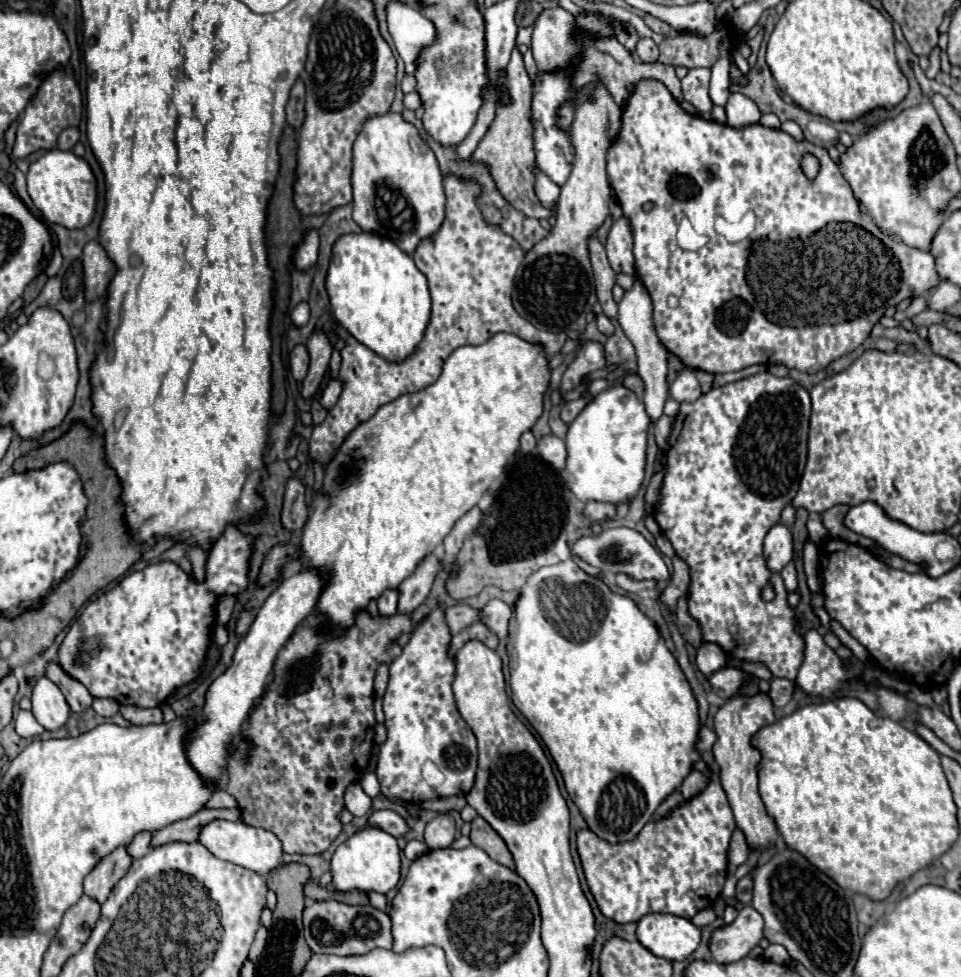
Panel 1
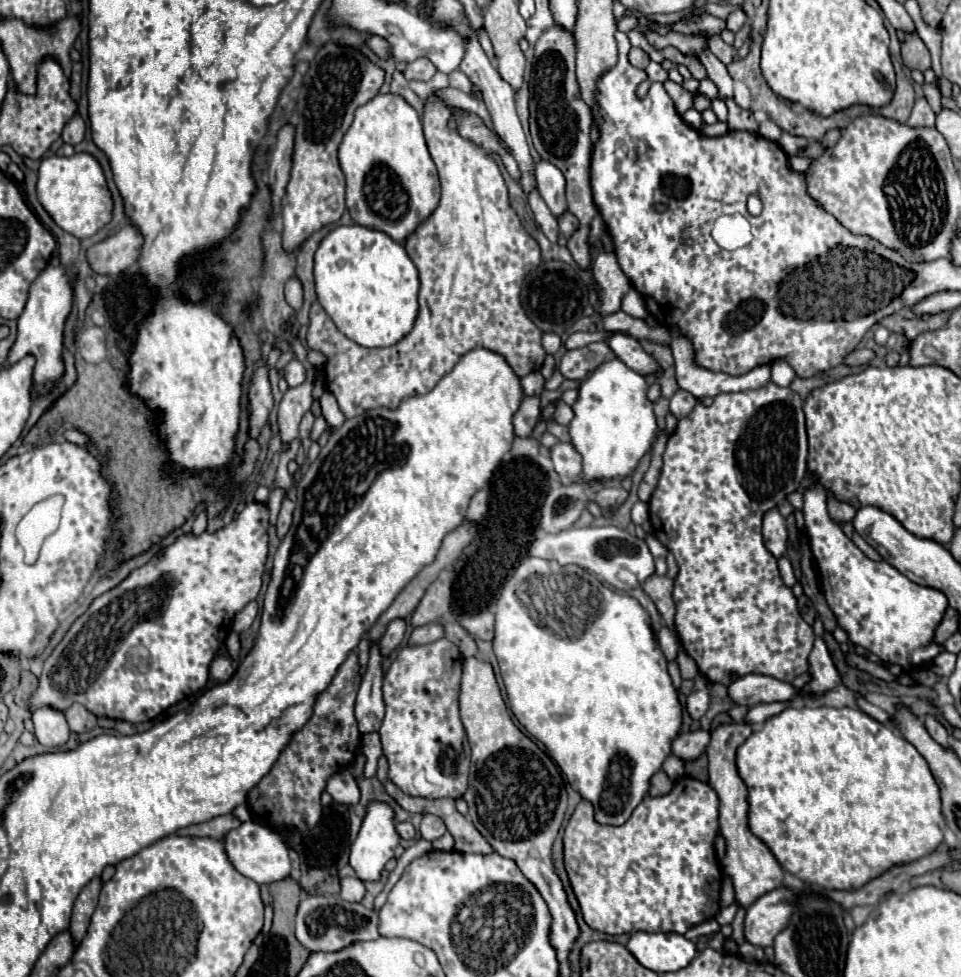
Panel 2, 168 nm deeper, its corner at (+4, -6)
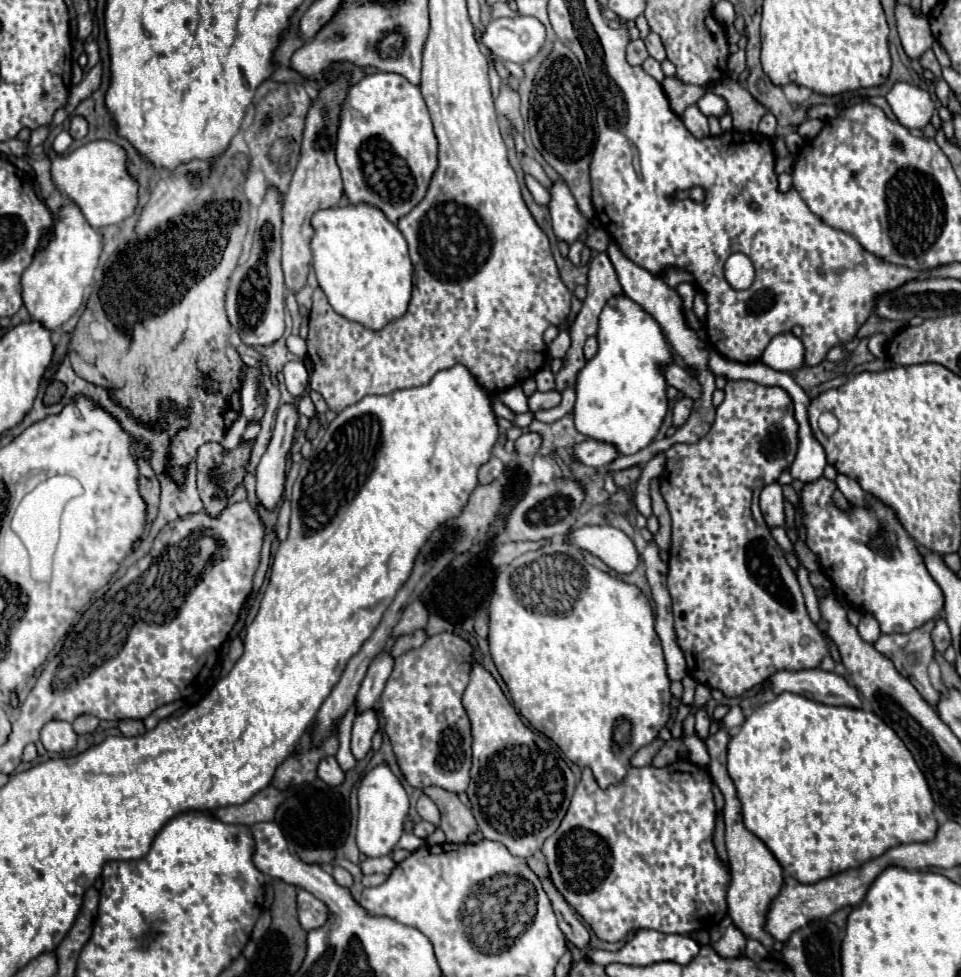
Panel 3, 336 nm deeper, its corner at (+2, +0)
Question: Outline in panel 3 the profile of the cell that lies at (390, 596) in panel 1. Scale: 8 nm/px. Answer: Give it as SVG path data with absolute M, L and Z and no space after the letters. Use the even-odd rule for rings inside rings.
M370 708L368 712L356 714L352 726L352 754L356 760L362 760L370 752L370 740L378 730L378 712Z

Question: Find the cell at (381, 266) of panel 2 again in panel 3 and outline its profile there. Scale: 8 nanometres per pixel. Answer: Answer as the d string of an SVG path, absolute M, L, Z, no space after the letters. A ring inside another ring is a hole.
M350 204L346 208L334 206L316 212L312 218L312 226L316 230L310 242L312 268L330 306L340 316L352 322L360 322L372 330L380 330L388 322L404 316L412 298L412 262L402 232L384 216L384 212L368 204Z

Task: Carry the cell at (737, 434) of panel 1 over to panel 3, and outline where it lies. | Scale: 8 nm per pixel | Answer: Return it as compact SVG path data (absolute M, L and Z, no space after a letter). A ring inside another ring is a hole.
M736 380L736 382L726 382L724 386L724 400L716 408L716 420L710 428L710 432L698 442L698 444L676 444L666 452L668 466L662 476L660 492L666 500L670 518L672 518L672 546L670 546L670 560L668 560L668 590L674 602L674 624L676 624L676 636L678 644L686 656L688 664L688 674L708 686L708 688L718 688L724 692L728 698L736 698L744 694L746 690L762 684L768 676L780 670L808 670L808 668L818 668L820 660L828 656L828 646L820 634L820 630L814 626L814 622L806 614L804 606L804 596L800 590L800 584L796 580L796 574L788 566L784 552L778 548L776 540L770 534L770 528L762 518L758 518L758 494L764 486L778 482L780 474L784 470L790 470L794 464L798 452L798 422L794 418L794 402L790 394L778 386L762 386L756 382L748 380ZM684 462L692 462L692 466L684 466Z

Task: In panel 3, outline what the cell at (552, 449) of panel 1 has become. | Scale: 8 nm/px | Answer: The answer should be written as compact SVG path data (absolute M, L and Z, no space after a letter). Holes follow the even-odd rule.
M584 440L580 444L576 444L572 448L572 454L574 458L584 464L584 466L590 466L590 468L596 468L596 470L602 470L606 468L616 456L616 448L610 446L610 444L600 444L596 440Z

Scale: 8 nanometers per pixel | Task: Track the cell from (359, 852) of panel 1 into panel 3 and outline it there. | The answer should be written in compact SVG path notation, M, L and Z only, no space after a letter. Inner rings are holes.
M386 764L376 766L364 776L358 790L358 804L360 804L360 816L358 816L356 842L360 852L370 858L390 854L404 832L404 818L408 814L408 796L400 780L392 774L392 770Z

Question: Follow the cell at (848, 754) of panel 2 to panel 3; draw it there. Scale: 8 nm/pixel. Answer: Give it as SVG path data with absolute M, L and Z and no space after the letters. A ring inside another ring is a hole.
M782 692L772 702L764 704L762 710L750 714L744 720L740 732L730 738L728 774L732 776L738 790L738 798L742 802L742 816L744 816L746 828L754 832L770 848L770 852L776 856L776 860L786 872L790 872L794 878L798 878L804 884L814 884L816 880L836 876L836 872L846 872L848 868L860 868L860 864L866 864L868 860L876 856L882 856L888 848L894 848L896 844L932 840L932 836L936 836L938 822L934 818L934 800L932 800L928 782L924 780L924 774L920 772L918 764L912 760L912 754L904 746L900 736L896 736L896 732L888 724L884 724L884 720L880 720L874 712L866 712L866 710L850 708L850 706L826 706L800 694Z

